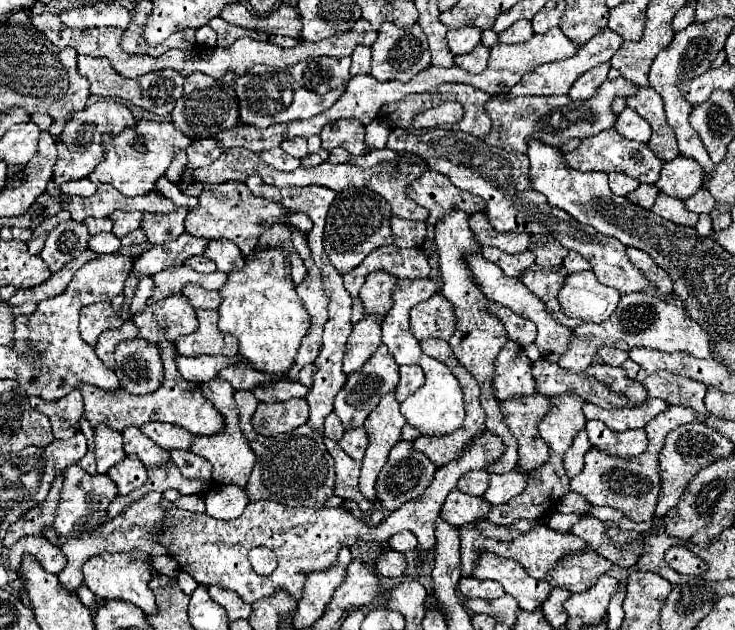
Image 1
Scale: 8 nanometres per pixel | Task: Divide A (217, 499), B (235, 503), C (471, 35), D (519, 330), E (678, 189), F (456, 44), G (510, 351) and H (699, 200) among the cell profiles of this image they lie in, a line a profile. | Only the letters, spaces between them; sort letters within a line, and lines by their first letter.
A B
C F
D
E
G
H

